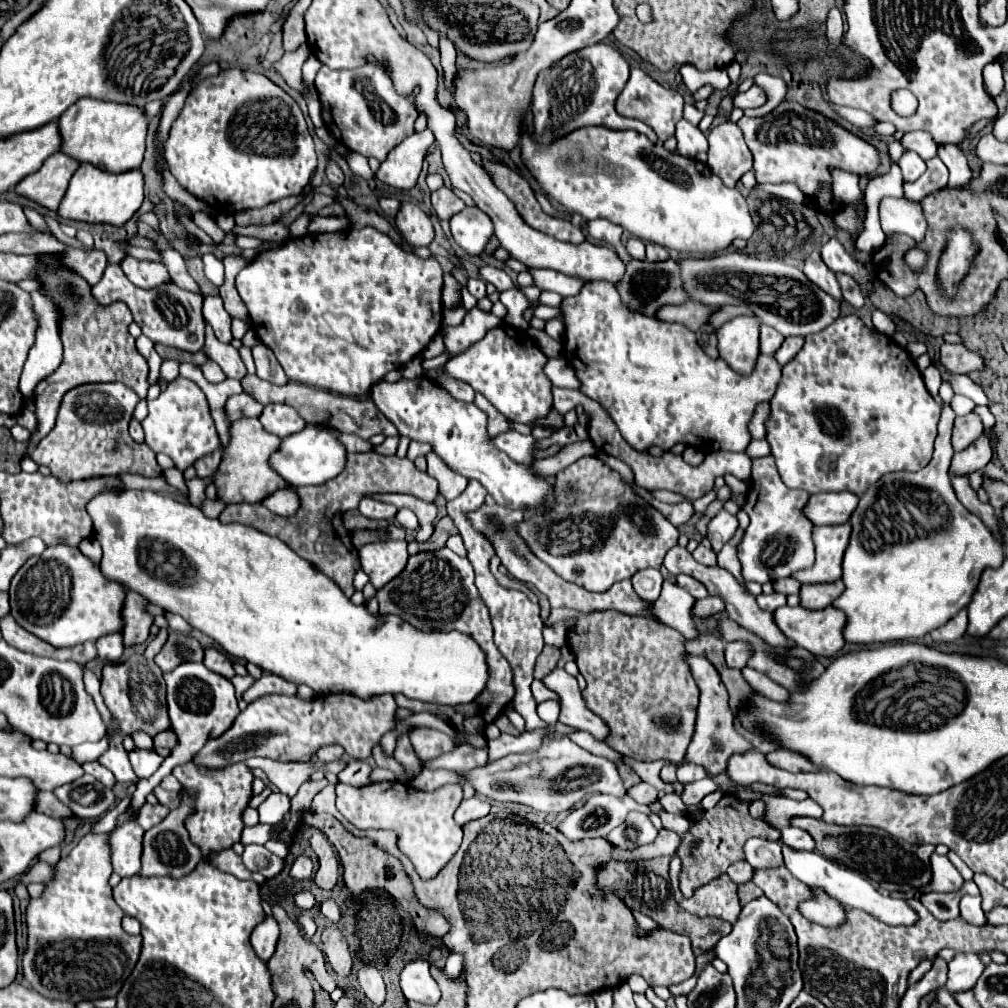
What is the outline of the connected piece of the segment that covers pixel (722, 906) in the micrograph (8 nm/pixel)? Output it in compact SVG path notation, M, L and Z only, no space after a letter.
M673 856L673 872L669 875L669 879L675 890L677 904L687 912L693 912L695 916L715 916L733 924L741 912L737 898L737 884L727 874L721 874L707 886L701 886L691 898L685 898L679 890L679 878L677 878L677 872L681 872L681 868L683 868L681 860L677 868L677 858Z

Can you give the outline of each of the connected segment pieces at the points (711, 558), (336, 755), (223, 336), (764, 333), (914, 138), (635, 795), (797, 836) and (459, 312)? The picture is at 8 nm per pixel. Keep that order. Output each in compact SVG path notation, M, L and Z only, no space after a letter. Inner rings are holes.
M702 544L698 545L698 547L693 551L692 555L696 561L705 566L717 565L716 553L713 552L713 550L706 548Z
M334 744L321 747L316 752L316 756L322 762L330 762L333 760L339 760L344 753L345 751L342 746Z
M205 296L203 300L203 318L213 326L215 336L219 342L231 344L231 316L225 312L223 302L219 296Z
M761 324L761 354L773 356L779 350L779 346L783 344L783 340L785 338L775 328Z
M909 132L909 134L903 134L901 144L903 144L903 148L917 152L923 160L929 160L929 158L937 156L937 142L927 132Z
M639 782L639 784L631 786L631 788L627 788L627 796L631 796L639 804L649 804L649 802L657 800L657 790L651 784Z
M787 826L787 828L781 830L779 842L789 846L791 850L813 850L815 848L813 838L807 832L803 832L799 828L793 828L793 826Z
M455 308L455 310L443 310L443 324L448 326L459 326L465 318L465 308Z

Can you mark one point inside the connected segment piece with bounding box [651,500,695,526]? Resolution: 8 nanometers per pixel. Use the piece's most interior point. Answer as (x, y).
(680, 513)

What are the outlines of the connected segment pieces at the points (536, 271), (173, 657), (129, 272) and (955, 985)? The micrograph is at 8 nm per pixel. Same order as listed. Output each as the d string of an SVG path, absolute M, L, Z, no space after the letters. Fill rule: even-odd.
M531 268L531 274L539 290L551 290L561 296L573 296L585 284L585 280L579 276L561 274L557 270L547 270L547 268Z
M169 632L165 646L155 656L155 664L163 672L171 672L183 662L203 662L203 646L191 634Z
M123 258L121 260L121 268L125 272L127 278L131 278L131 282L143 290L151 290L157 288L161 284L173 282L167 268L163 264L155 264L155 262L139 262L135 258Z
M955 954L955 958L948 963L948 980L945 988L953 992L971 990L979 976L983 974L985 964L977 954Z

